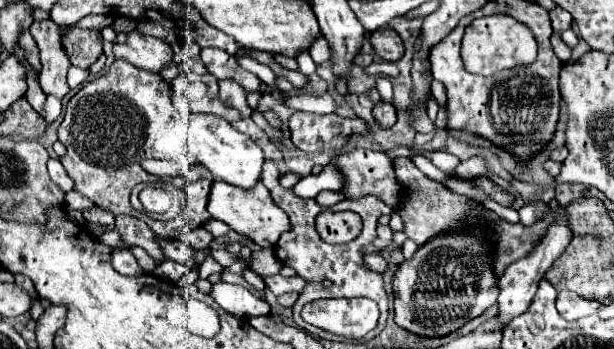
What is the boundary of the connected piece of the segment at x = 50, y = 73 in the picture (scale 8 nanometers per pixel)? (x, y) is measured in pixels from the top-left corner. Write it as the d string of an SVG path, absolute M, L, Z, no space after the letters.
M52 20L34 22L30 26L30 34L34 36L40 48L40 60L42 60L40 86L44 94L64 98L66 92L70 90L66 84L66 72L72 64L68 60L68 54L64 52L64 46L60 44L60 36L62 36L60 26L52 24Z

